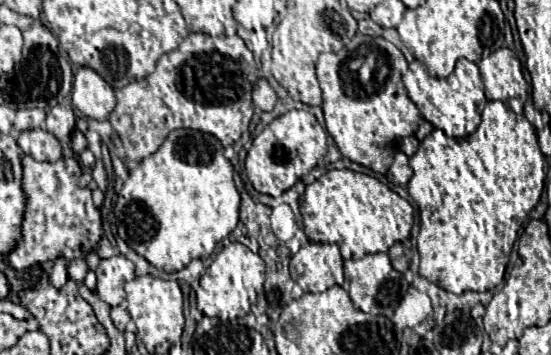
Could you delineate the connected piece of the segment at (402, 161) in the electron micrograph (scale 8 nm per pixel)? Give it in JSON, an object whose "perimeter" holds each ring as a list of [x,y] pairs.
{"perimeter":[[[402,151],[396,153],[394,163],[392,163],[392,167],[388,169],[386,177],[388,177],[388,181],[392,181],[392,183],[396,183],[396,185],[402,185],[402,187],[406,187],[406,183],[410,181],[412,169],[410,169],[410,165],[408,165],[408,157],[406,157]]]}

